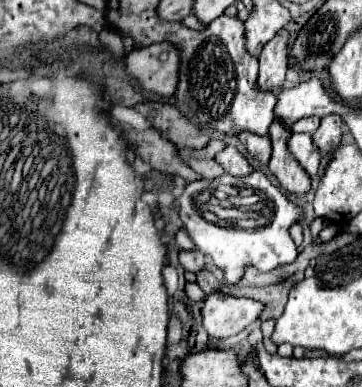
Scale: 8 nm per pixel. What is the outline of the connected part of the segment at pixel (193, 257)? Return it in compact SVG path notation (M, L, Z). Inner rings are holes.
M179 250L179 264L189 272L199 272L203 264L207 264L207 256L199 250Z

